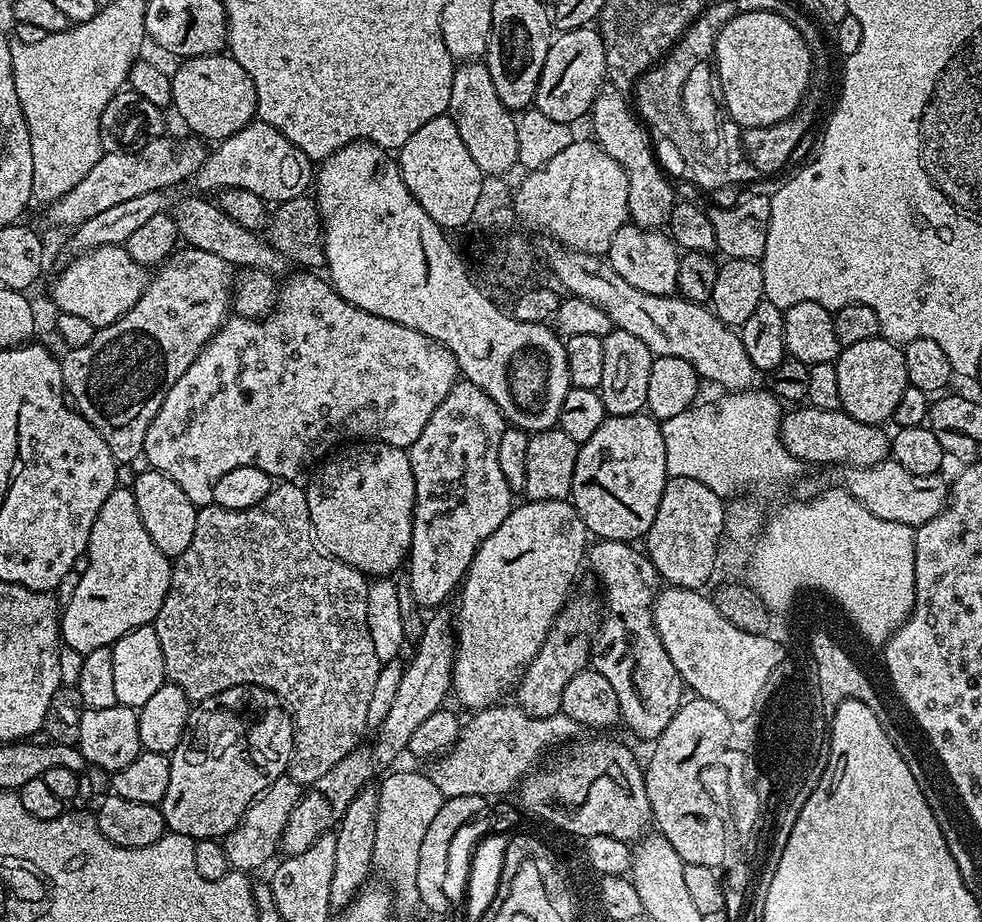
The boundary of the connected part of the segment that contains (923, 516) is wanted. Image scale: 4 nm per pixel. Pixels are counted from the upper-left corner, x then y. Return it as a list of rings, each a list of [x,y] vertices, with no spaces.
[[[891,458],[870,468],[849,468],[843,474],[842,486],[863,508],[870,510],[874,518],[902,522],[913,530],[921,528],[930,522],[930,518],[937,516],[946,507],[950,495],[949,485],[946,480],[944,484],[943,475],[910,474],[910,470],[898,466],[898,462]]]

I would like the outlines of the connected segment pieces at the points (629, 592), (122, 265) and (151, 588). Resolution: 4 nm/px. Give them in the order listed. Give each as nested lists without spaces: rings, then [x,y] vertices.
[[[597,539],[595,543],[589,547],[586,553],[587,563],[593,564],[600,571],[600,580],[604,583],[604,600],[602,596],[603,616],[600,621],[600,626],[596,630],[596,635],[592,638],[592,654],[590,657],[591,667],[595,668],[598,674],[602,674],[602,678],[606,678],[606,682],[610,682],[610,686],[614,686],[614,694],[618,694],[618,706],[620,707],[620,719],[623,727],[628,727],[634,735],[640,740],[648,740],[654,742],[662,734],[662,730],[666,730],[666,726],[670,726],[670,718],[674,718],[674,714],[680,708],[680,705],[685,703],[686,685],[682,677],[678,674],[678,670],[674,670],[674,662],[670,662],[670,654],[666,654],[666,646],[662,646],[662,638],[656,629],[656,623],[652,617],[652,605],[656,603],[656,594],[661,587],[662,581],[658,570],[654,566],[654,562],[643,551],[636,549],[635,543],[627,540],[601,540]]]
[[[118,244],[91,248],[72,259],[76,260],[70,261],[52,284],[52,300],[60,312],[78,314],[78,318],[86,318],[95,328],[105,328],[122,318],[122,314],[142,298],[150,279],[149,269],[134,262],[127,247]]]
[[[117,488],[110,498],[102,502],[102,510],[98,510],[98,518],[94,518],[94,526],[90,530],[90,542],[86,553],[84,573],[80,581],[72,588],[72,597],[68,605],[63,605],[60,614],[60,639],[63,647],[79,652],[89,652],[99,648],[111,648],[118,638],[122,638],[130,630],[138,626],[152,624],[158,610],[162,610],[162,602],[170,590],[173,561],[146,534],[146,526],[142,526],[142,514],[138,514],[138,502],[131,488]]]

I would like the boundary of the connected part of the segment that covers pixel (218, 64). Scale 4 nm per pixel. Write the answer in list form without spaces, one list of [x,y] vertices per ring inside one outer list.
[[[231,55],[189,56],[181,59],[171,73],[172,103],[180,120],[193,137],[205,142],[219,142],[238,134],[256,116],[256,91],[250,74],[238,66]]]

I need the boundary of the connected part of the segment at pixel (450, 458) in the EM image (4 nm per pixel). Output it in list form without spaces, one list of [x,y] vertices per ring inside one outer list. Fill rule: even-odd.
[[[461,379],[450,394],[442,398],[438,410],[430,414],[430,422],[422,426],[422,434],[418,434],[411,448],[407,449],[410,470],[414,474],[416,506],[412,511],[412,544],[408,548],[406,579],[414,602],[421,610],[439,609],[443,605],[440,603],[459,589],[478,546],[482,546],[482,542],[486,542],[486,538],[490,538],[490,534],[494,534],[512,513],[514,493],[498,462],[498,442],[502,442],[505,427],[504,415],[498,410],[494,398],[469,380]]]

